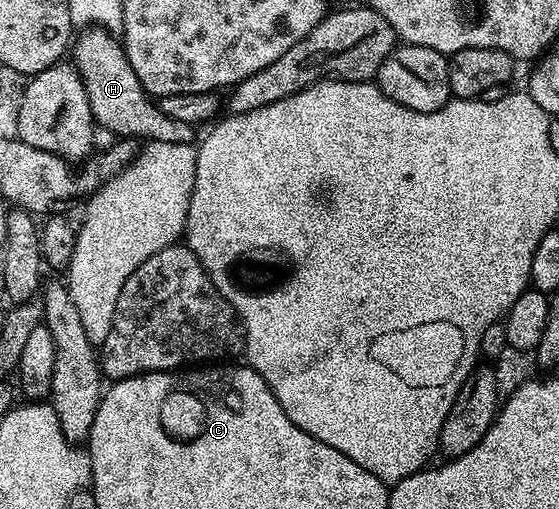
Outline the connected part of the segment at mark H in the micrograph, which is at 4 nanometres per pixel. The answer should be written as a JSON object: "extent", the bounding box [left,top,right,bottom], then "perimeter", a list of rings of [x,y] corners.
{"extent":[72,27,198,144],"perimeter":[[[93,27],[85,28],[79,35],[72,47],[72,61],[84,81],[95,122],[101,128],[103,126],[120,137],[142,138],[142,141],[169,141],[173,144],[195,142],[198,135],[195,126],[168,117],[143,90],[121,42],[111,32],[106,28]]]}

